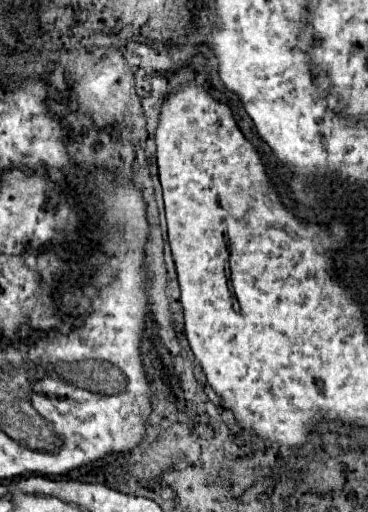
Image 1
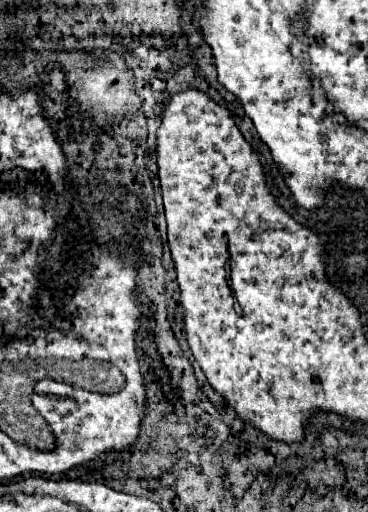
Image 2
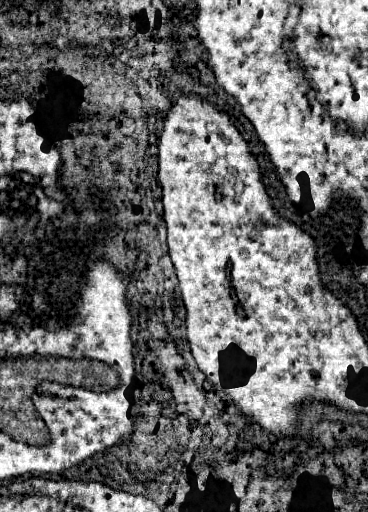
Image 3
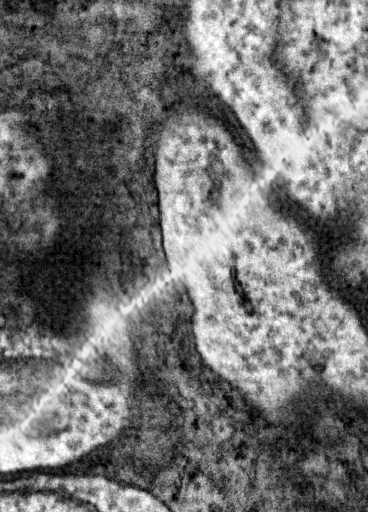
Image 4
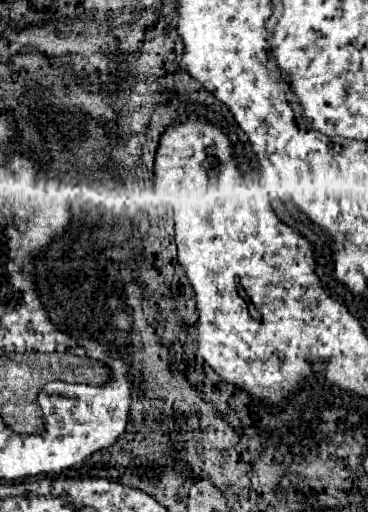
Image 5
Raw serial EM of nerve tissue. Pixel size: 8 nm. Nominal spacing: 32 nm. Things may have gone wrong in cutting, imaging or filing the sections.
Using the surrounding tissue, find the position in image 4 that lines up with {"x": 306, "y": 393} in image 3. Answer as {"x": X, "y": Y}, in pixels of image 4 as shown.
{"x": 311, "y": 388}

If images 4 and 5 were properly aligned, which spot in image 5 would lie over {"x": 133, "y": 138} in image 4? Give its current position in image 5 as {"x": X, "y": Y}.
{"x": 130, "y": 133}

